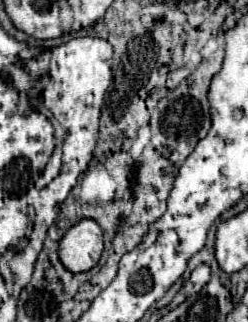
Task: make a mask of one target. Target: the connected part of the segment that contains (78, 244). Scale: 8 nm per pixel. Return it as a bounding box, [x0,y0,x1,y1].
[60,220,102,272]

